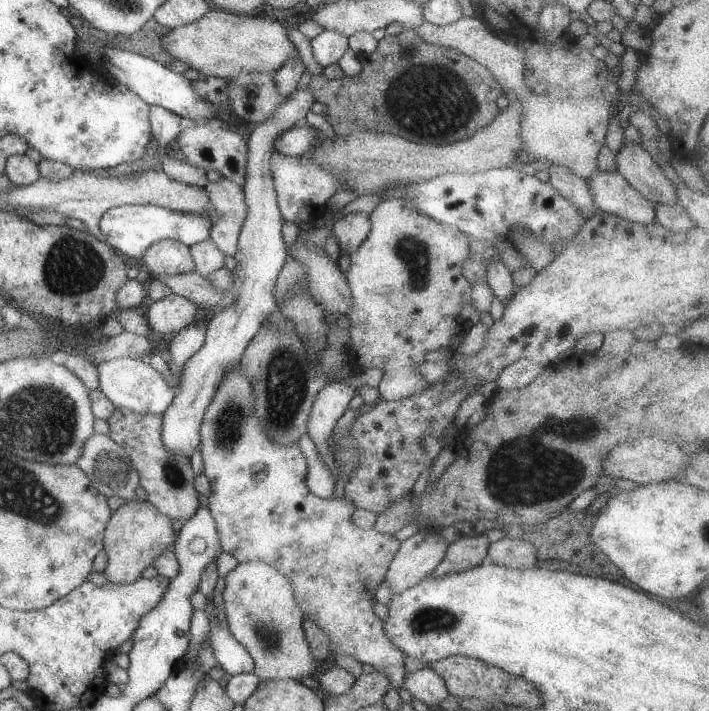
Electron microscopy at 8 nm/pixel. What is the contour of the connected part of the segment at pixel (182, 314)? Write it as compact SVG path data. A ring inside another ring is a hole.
M169 293L154 301L147 308L146 322L152 333L172 336L184 326L192 323L200 314L197 306L182 296Z

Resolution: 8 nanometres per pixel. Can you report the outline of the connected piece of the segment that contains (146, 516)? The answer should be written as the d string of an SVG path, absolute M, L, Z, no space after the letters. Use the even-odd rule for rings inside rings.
M137 498L126 501L113 511L104 528L102 549L106 565L102 573L107 581L131 584L141 577L141 572L165 551L173 550L178 532L171 527L171 519L161 514L149 501Z

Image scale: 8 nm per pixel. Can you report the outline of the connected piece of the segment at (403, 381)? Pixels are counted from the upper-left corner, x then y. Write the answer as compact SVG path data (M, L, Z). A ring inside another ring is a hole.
M390 199L378 203L369 215L370 229L367 238L352 252L349 253L349 268L344 274L348 282L348 288L352 296L352 309L348 312L346 319L350 329L347 328L349 338L351 339L351 350L355 355L355 364L364 370L366 368L379 368L382 372L382 377L378 383L378 396L383 401L398 401L399 399L407 398L412 394L419 394L431 388L423 376L411 367L413 362L423 360L423 355L430 350L438 348L447 348L453 336L464 333L466 323L459 315L459 310L463 304L469 303L471 283L463 276L462 262L468 256L468 235L457 230L455 227L440 223L434 218L429 218L426 214L421 214L415 210L415 206L407 199Z

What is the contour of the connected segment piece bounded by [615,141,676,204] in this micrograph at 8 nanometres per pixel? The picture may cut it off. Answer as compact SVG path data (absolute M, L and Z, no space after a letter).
M627 141L616 152L615 160L616 171L650 203L676 202L672 182L639 141Z

